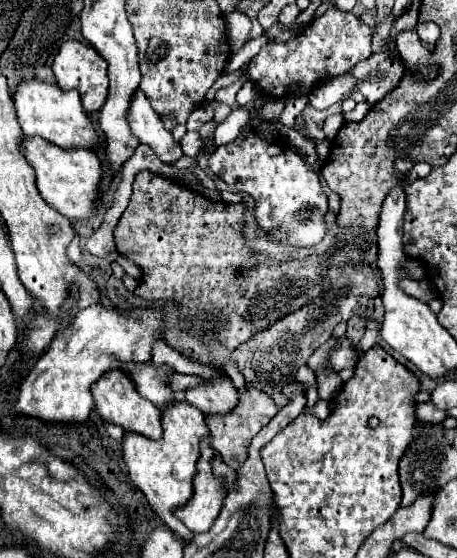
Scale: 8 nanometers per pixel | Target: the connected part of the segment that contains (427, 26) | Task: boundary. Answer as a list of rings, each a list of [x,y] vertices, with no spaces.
[[[419,22],[417,24],[417,34],[419,34],[419,40],[425,42],[425,44],[435,44],[437,38],[439,38],[439,28],[437,24],[433,22]]]

